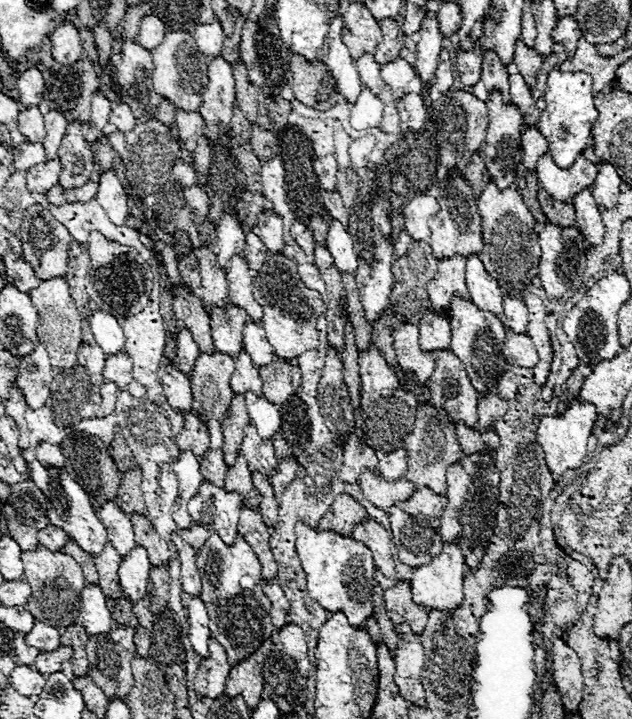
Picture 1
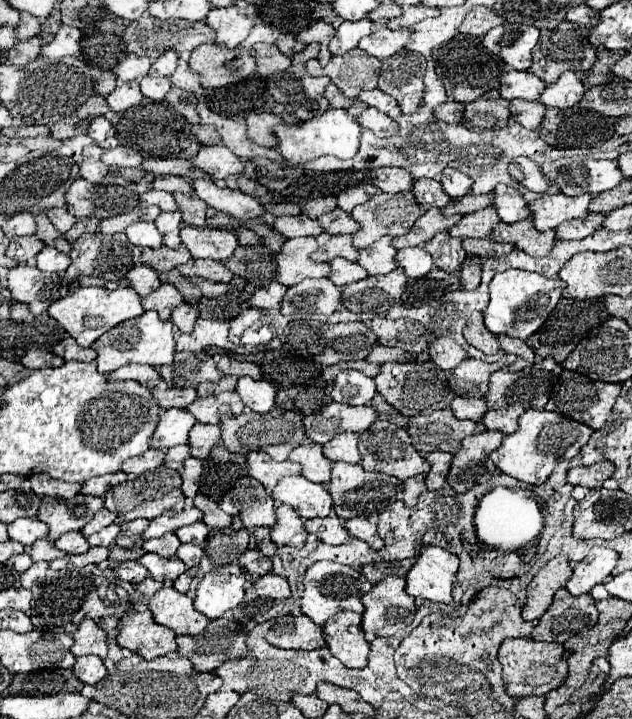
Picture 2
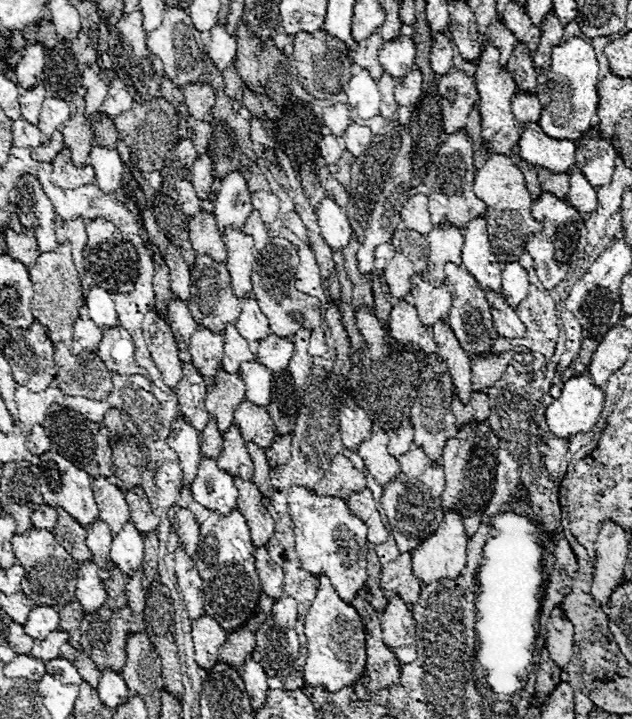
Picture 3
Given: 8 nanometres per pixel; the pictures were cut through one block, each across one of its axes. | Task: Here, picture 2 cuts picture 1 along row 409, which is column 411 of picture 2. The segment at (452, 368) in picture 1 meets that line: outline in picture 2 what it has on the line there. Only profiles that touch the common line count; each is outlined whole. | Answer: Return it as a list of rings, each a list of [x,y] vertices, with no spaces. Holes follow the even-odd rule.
[[[378,418],[370,426],[370,430],[360,434],[358,448],[360,448],[360,454],[362,454],[364,470],[384,472],[384,474],[396,476],[398,480],[408,480],[410,476],[426,474],[426,470],[430,470],[430,464],[426,462],[426,458],[418,450],[414,450],[408,430],[394,426],[394,424],[386,424],[386,420],[382,420],[382,418]]]

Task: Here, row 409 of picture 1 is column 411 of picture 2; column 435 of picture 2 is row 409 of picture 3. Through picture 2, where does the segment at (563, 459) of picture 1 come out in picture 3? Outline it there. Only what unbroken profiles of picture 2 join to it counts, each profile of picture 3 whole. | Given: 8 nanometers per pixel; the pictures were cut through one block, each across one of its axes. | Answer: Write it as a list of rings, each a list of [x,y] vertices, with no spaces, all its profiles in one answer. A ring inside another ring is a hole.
[[[588,374],[572,376],[562,394],[546,408],[548,430],[562,440],[586,434],[594,428],[604,404],[604,394],[596,388]]]

